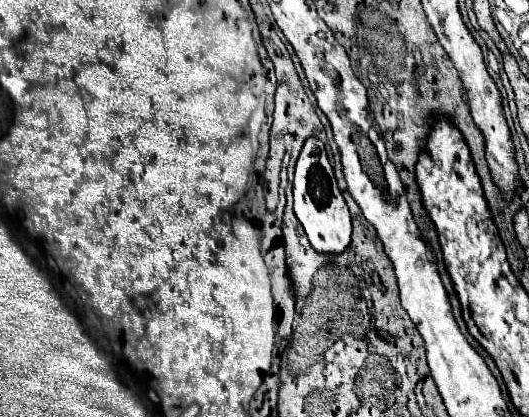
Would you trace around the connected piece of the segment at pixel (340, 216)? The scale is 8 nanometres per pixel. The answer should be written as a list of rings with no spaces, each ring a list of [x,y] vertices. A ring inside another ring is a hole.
[[[305,139],[299,159],[295,163],[295,185],[293,185],[293,211],[303,225],[311,245],[319,253],[341,253],[351,243],[351,217],[347,203],[337,187],[333,169],[327,161],[325,145],[321,139]]]

